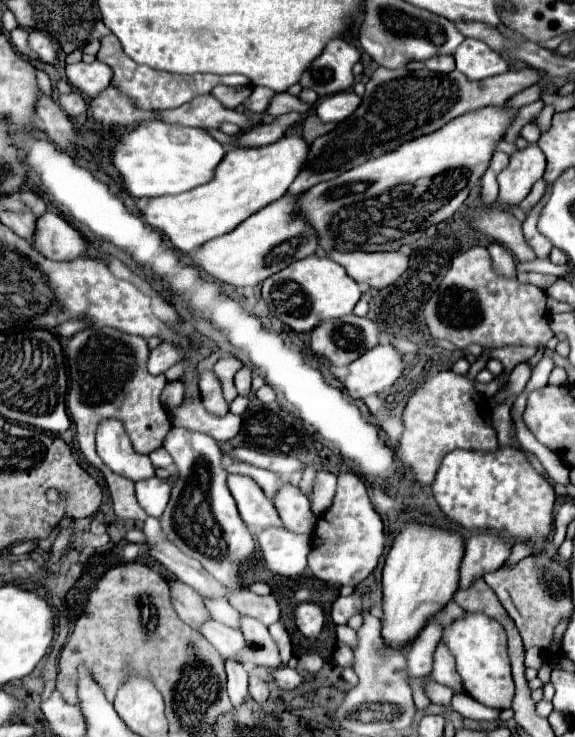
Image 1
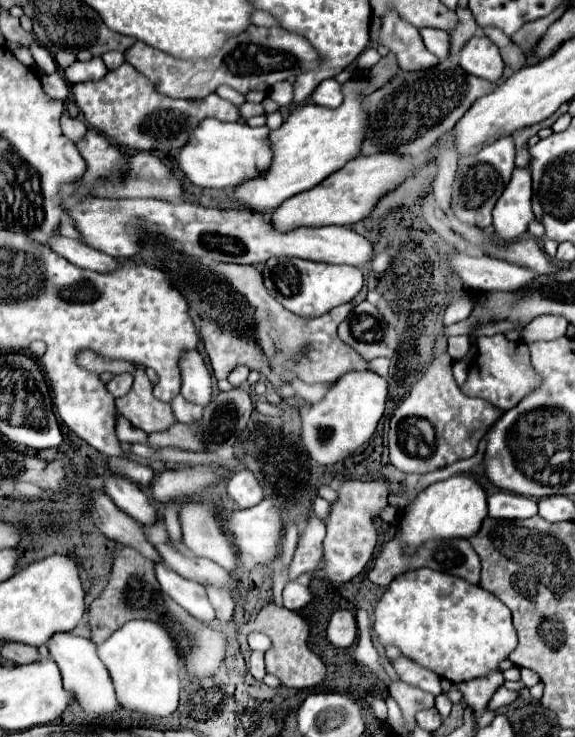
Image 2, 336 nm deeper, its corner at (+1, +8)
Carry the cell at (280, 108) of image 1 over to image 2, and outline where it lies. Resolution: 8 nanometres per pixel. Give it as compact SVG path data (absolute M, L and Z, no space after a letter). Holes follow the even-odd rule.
M245 103L239 107L239 113L241 113L241 121L247 121L249 117L263 115L263 105L261 103Z

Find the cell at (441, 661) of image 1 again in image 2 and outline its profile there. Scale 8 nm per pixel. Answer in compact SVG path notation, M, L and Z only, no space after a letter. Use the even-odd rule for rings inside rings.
M493 671L493 673L485 675L485 677L459 683L459 691L465 695L465 705L473 707L475 713L479 715L481 711L485 711L489 699L503 685L503 681L505 681L503 673L501 671Z

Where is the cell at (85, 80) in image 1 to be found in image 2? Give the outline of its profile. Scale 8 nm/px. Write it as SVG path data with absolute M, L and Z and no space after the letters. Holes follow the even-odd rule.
M93 57L91 61L75 61L65 69L63 75L71 85L83 81L99 81L103 75L107 75L107 67L101 57Z

